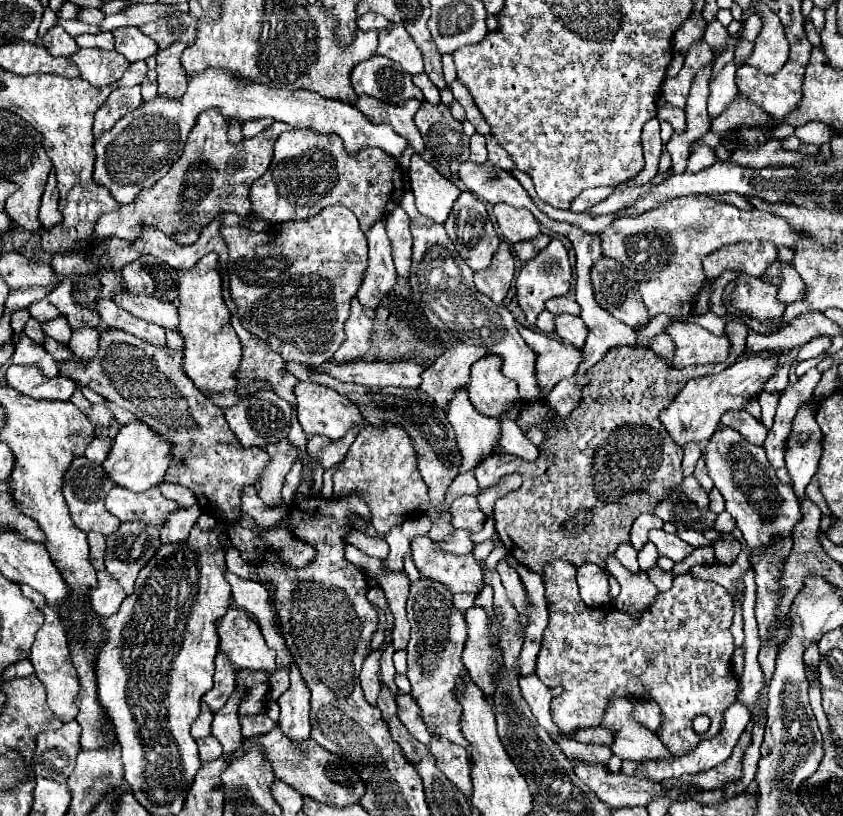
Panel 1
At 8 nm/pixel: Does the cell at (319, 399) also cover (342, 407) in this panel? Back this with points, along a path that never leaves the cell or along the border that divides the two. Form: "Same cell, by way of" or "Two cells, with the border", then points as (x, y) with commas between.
Same cell, by way of (329, 410)

